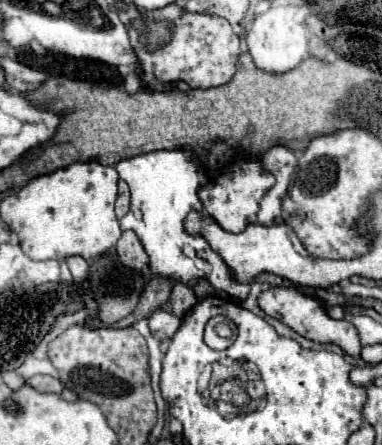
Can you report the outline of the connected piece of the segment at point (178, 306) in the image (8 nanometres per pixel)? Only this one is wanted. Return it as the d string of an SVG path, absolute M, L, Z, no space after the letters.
M176 280L172 284L172 294L170 294L170 302L174 310L192 310L192 306L196 304L196 296L194 290L188 288L186 284L182 284L180 280Z

